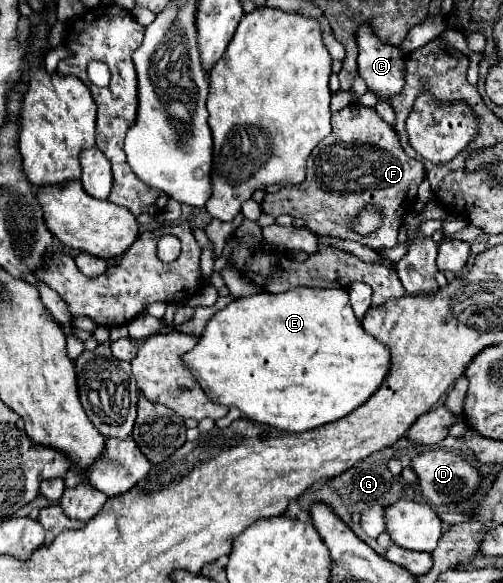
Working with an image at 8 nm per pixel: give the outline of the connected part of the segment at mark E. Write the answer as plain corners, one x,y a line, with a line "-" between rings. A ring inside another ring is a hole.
296,287
286,293
260,291
230,301
204,327
196,347
182,355
184,367
200,383
210,401
240,409
250,421
288,433
308,431
332,423
364,403
388,373
388,349
364,333
356,321
344,289

